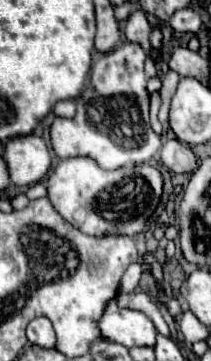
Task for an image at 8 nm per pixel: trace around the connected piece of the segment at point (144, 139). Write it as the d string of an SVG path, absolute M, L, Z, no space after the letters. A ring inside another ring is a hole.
M125 42L93 64L91 82L77 98L77 114L71 120L55 118L51 124L51 146L59 158L87 156L101 168L115 170L129 164L141 164L159 152L161 138L149 126L145 60L147 54L139 44Z

